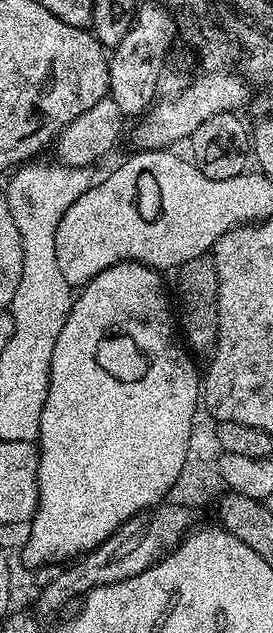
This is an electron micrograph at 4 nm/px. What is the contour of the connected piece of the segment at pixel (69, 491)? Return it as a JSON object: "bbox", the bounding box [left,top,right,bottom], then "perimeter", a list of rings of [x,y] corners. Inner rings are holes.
{"bbox":[21,263,194,567],"perimeter":[[[118,263],[93,277],[75,295],[75,303],[71,306],[69,317],[65,321],[65,329],[61,340],[61,349],[53,353],[51,362],[51,376],[49,377],[48,400],[63,399],[60,407],[49,405],[41,409],[41,429],[37,446],[39,449],[39,472],[37,473],[37,485],[39,486],[39,508],[35,516],[31,518],[35,523],[35,539],[31,539],[30,545],[22,545],[21,559],[24,564],[35,560],[35,567],[39,559],[54,559],[55,562],[63,555],[75,555],[75,551],[83,551],[83,547],[91,547],[91,543],[99,543],[114,535],[118,527],[123,526],[127,517],[132,516],[135,507],[143,507],[143,503],[151,503],[151,499],[159,499],[167,487],[171,487],[171,479],[175,479],[175,472],[179,471],[181,455],[175,455],[175,443],[187,443],[187,419],[191,412],[190,383],[194,380],[194,374],[186,363],[186,358],[179,352],[179,346],[171,339],[171,327],[169,325],[169,313],[165,309],[163,294],[168,284],[163,281],[164,276],[153,267],[147,267],[143,263]],[[75,399],[103,399],[103,407],[86,407],[79,403],[74,407]]]}

